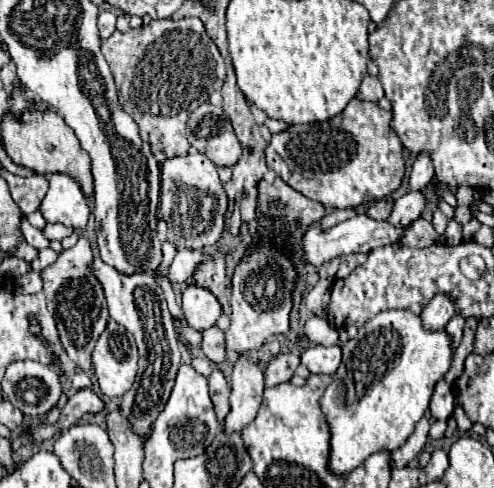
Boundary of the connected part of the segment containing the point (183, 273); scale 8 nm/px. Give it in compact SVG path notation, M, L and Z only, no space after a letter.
M177 250L173 262L167 268L167 280L171 284L181 284L181 282L189 280L197 272L199 264L209 262L209 260L213 260L213 256L209 256L205 252L197 252L197 250Z

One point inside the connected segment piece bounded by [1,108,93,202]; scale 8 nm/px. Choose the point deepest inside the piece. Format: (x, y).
(41, 141)

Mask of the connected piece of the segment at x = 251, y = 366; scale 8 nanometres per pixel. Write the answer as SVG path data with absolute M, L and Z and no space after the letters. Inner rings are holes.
M239 356L231 376L231 410L223 422L227 434L241 432L255 420L255 414L263 400L263 370L247 356Z

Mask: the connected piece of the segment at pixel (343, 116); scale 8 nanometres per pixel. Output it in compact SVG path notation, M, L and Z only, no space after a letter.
M353 98L341 114L337 114L327 122L289 126L285 132L273 134L269 146L265 148L265 162L283 182L287 182L303 196L321 202L325 208L331 210L361 208L365 204L371 204L375 200L393 194L403 180L405 172L403 144L391 130L389 122L391 122L391 112L381 110L375 102L361 102Z

